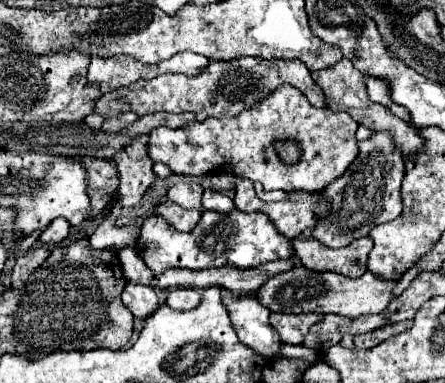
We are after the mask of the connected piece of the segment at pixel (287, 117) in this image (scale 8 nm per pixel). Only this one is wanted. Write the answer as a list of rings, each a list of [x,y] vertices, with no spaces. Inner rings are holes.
[[[282,85],[282,87],[278,87],[274,93],[270,93],[262,103],[258,103],[256,107],[252,107],[252,109],[248,109],[248,111],[242,111],[238,117],[220,117],[220,119],[214,119],[214,117],[210,117],[210,119],[206,119],[206,121],[192,121],[190,125],[184,125],[184,127],[180,127],[180,129],[168,129],[168,127],[156,127],[156,129],[152,129],[152,133],[150,133],[150,141],[148,141],[148,157],[154,161],[154,163],[164,163],[164,165],[168,165],[170,169],[172,169],[172,173],[176,173],[176,175],[192,175],[192,177],[202,177],[202,175],[210,175],[212,171],[214,173],[220,173],[220,171],[228,171],[228,173],[234,173],[236,177],[242,177],[242,179],[250,179],[250,181],[260,181],[262,185],[264,185],[264,189],[266,191],[272,191],[272,189],[282,189],[282,191],[306,191],[306,193],[320,193],[326,185],[330,185],[332,181],[336,181],[338,177],[342,177],[342,173],[350,167],[350,163],[358,157],[358,141],[356,141],[356,129],[358,129],[358,123],[350,117],[350,115],[346,115],[346,113],[342,113],[342,111],[330,111],[330,109],[316,109],[316,107],[312,107],[310,103],[308,103],[308,99],[296,89],[296,87],[290,87],[290,85]],[[278,141],[294,141],[294,143],[298,143],[300,145],[300,159],[298,159],[298,163],[292,163],[292,165],[286,165],[282,159],[280,159],[280,155],[278,155],[278,151],[276,151],[276,143]]]

